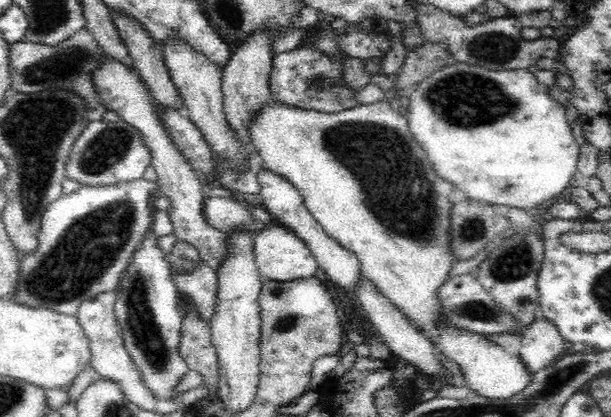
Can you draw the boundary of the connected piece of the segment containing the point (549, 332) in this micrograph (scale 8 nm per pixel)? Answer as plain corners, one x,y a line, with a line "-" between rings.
535,318
521,339
518,358
532,375
539,369
550,366
563,355
565,349
565,340
561,334
544,318

